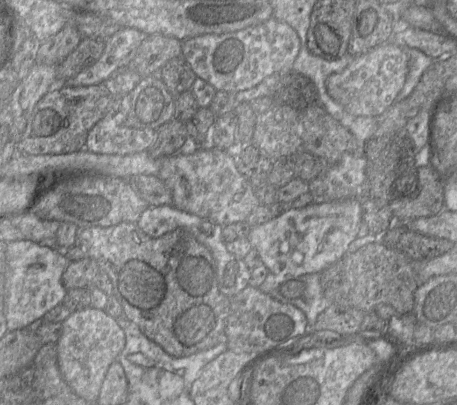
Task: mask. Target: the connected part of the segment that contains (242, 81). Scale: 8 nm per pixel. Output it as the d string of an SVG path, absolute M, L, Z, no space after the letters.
M273 16L261 24L237 32L204 34L184 40L182 56L197 77L217 91L237 93L255 87L274 73L290 71L300 47L297 32Z

